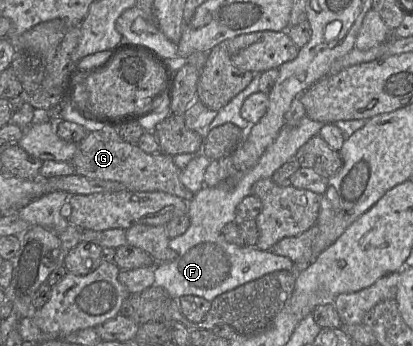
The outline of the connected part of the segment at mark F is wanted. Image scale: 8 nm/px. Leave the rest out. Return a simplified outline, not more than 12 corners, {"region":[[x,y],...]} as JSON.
{"region":[[325,123],[283,126],[233,189],[204,186],[169,240],[154,285],[213,301],[293,262],[225,240],[222,228]]}

